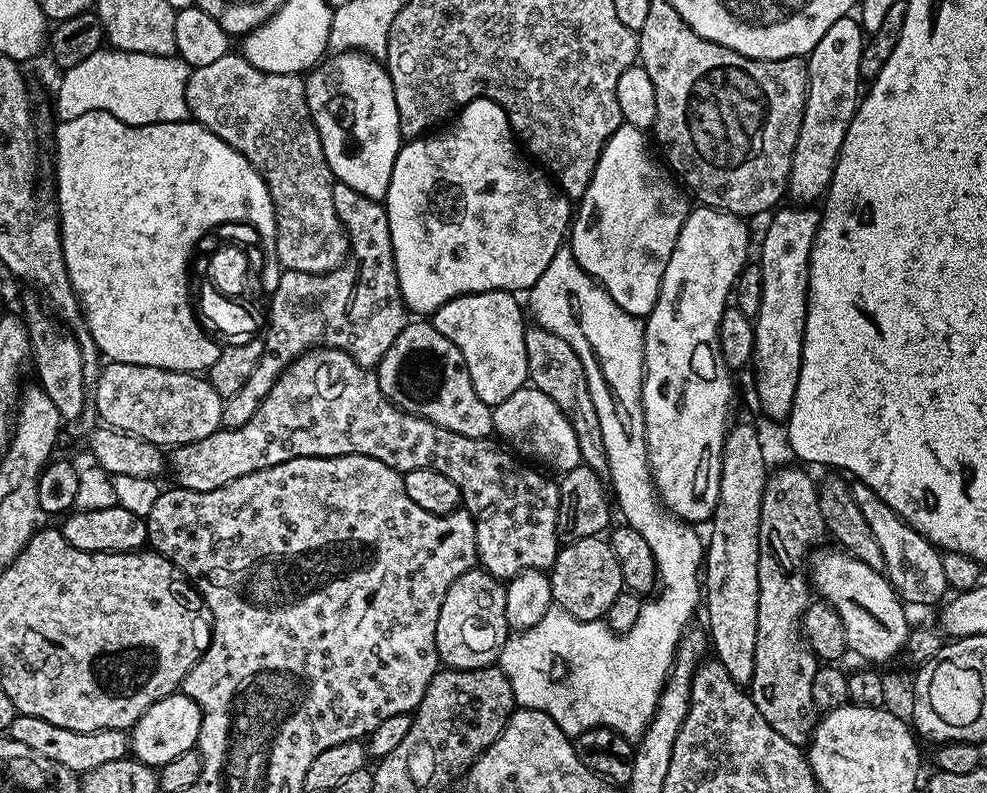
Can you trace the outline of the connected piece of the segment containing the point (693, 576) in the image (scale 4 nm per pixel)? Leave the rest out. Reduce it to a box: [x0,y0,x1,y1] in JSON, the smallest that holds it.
[498,246,706,742]

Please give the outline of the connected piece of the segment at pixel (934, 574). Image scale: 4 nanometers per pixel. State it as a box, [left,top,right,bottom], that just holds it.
[852,483,950,605]

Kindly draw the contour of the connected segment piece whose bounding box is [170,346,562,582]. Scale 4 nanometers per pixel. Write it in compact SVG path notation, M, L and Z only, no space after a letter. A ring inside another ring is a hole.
M313 346L295 357L295 359L281 371L280 375L277 376L274 386L270 390L270 394L266 394L262 406L258 406L258 410L254 410L254 418L250 418L250 422L246 422L246 426L220 428L217 432L210 434L206 438L173 447L171 452L170 472L172 468L173 474L176 475L175 483L179 485L179 487L189 488L195 492L218 490L218 486L226 486L226 482L234 482L234 478L242 478L254 470L278 466L290 458L298 458L299 456L369 456L370 458L378 458L382 462L386 462L386 466L396 469L396 471L401 474L414 470L415 468L437 468L442 474L446 474L446 478L450 478L450 482L454 482L454 486L458 486L463 511L468 512L472 516L472 521L476 527L476 555L478 557L479 567L483 568L485 572L489 572L491 576L496 577L496 579L501 582L511 580L512 577L518 575L523 568L551 569L552 564L556 561L557 551L562 544L561 537L558 535L558 529L556 527L558 502L560 501L560 485L555 479L547 480L547 478L543 476L543 474L545 475L543 471L540 471L540 473L535 472L532 468L527 468L527 466L532 466L521 462L507 447L501 446L495 439L471 440L465 436L459 436L453 432L448 432L426 418L415 416L409 412L403 412L399 406L391 404L390 401L385 398L380 389L379 375L377 375L373 369L361 366L352 356L351 352L340 346Z

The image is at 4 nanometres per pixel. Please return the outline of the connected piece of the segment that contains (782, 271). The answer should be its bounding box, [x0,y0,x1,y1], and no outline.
[751,206,820,422]

